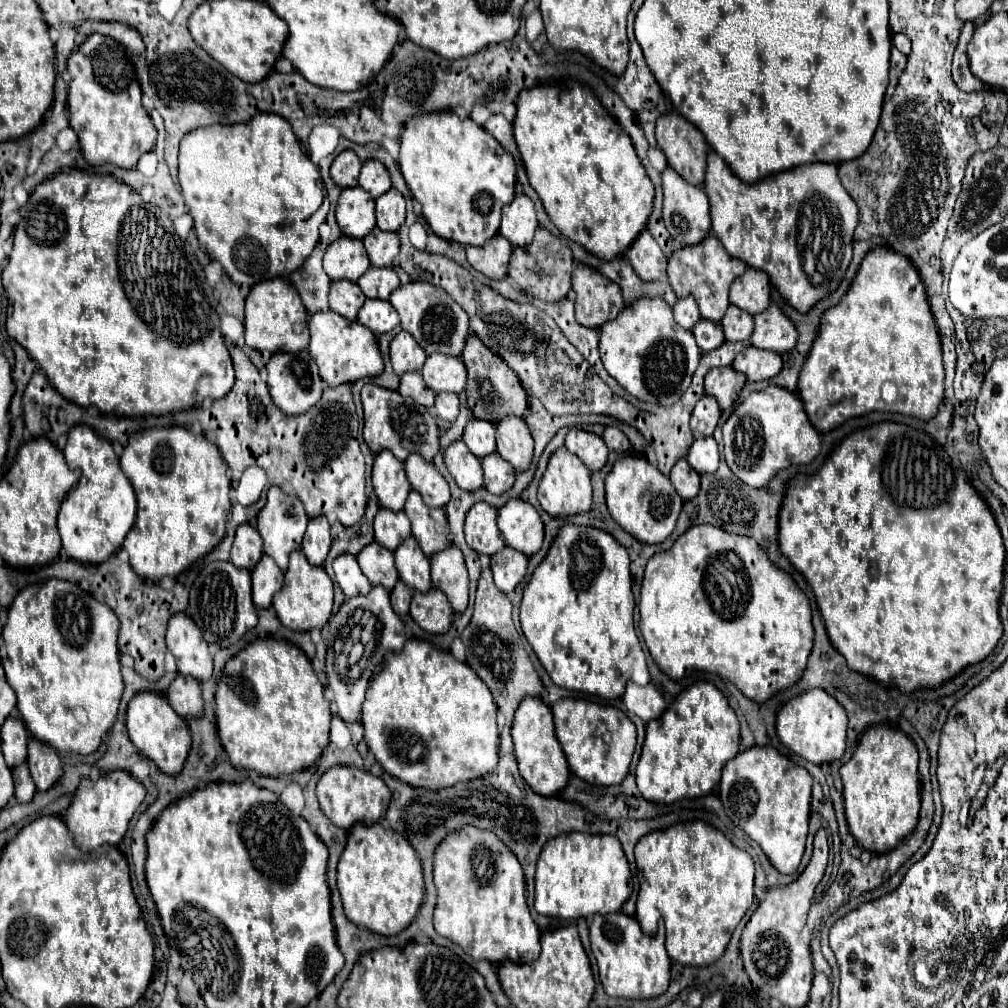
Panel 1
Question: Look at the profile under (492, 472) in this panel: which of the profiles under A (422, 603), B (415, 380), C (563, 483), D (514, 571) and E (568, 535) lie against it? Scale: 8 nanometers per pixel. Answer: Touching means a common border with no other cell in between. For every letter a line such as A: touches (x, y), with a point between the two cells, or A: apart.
A: apart
B: apart
C: apart
D: apart
E: apart

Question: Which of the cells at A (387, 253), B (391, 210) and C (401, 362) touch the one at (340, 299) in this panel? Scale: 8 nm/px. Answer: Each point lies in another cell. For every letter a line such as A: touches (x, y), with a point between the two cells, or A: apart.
A: apart
B: apart
C: apart

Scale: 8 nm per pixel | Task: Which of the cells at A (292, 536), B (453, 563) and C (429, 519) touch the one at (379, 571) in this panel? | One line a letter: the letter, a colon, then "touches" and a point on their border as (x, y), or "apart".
A: apart
B: apart
C: apart

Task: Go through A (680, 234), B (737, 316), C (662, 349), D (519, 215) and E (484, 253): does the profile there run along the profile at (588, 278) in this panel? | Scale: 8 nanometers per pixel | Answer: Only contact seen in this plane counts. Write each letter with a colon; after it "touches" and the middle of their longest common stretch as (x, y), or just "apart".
A: apart
B: apart
C: touches (613, 318)
D: apart
E: apart

